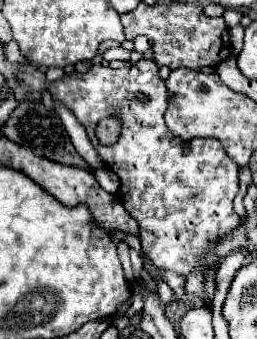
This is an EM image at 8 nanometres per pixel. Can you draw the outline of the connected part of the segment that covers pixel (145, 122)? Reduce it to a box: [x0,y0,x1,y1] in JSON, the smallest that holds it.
[49,58,239,274]

